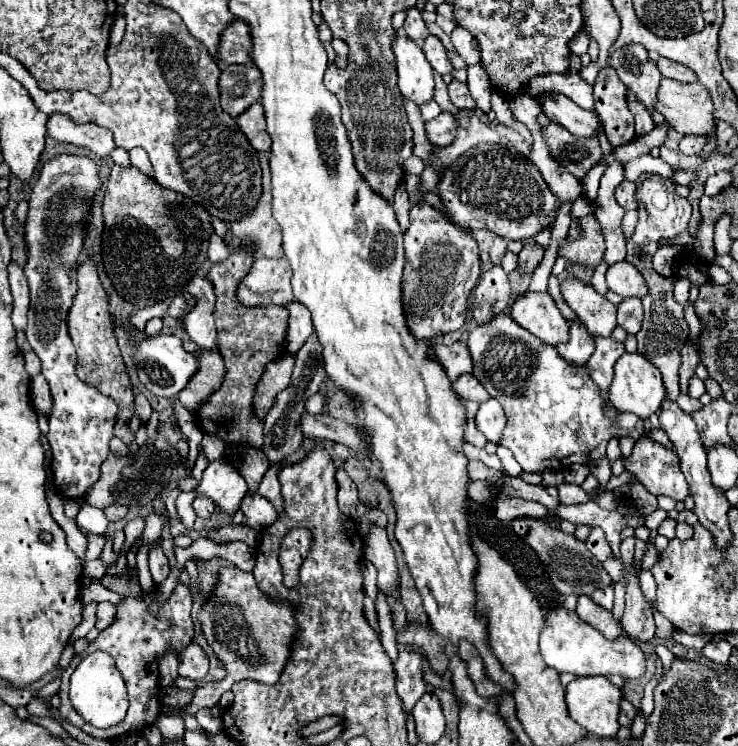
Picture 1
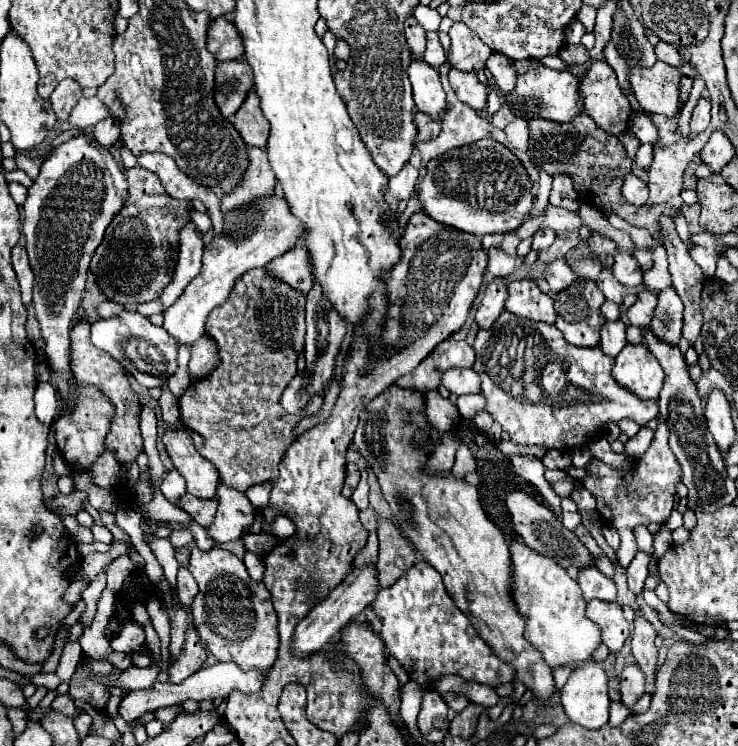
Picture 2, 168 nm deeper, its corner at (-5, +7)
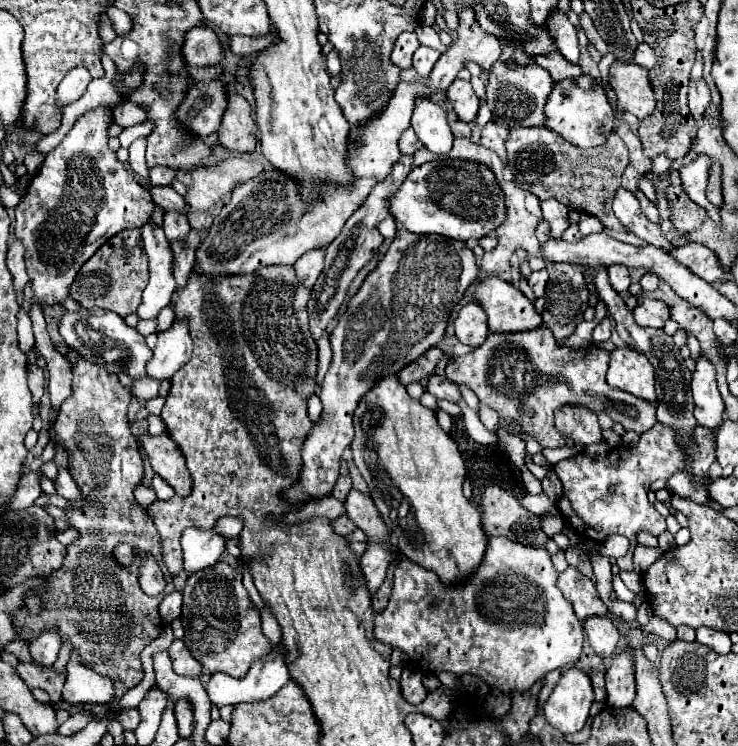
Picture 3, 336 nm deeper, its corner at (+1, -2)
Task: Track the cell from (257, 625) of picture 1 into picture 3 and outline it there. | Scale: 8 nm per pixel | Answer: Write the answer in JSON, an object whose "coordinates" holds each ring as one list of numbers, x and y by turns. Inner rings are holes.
{"coordinates":[[216,562,202,572,190,574,182,594,182,620,186,630,184,644,210,674,222,670,232,678,242,678,252,662,272,650,270,640,262,634,260,612,242,584,240,570,232,568,226,562]]}

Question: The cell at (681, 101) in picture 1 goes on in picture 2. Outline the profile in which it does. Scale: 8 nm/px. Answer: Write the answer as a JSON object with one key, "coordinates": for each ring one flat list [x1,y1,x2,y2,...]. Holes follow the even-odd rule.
{"coordinates":[[656,61,654,67,632,67,630,85,646,113,660,113,666,117,680,115,680,71,676,67,662,61]]}

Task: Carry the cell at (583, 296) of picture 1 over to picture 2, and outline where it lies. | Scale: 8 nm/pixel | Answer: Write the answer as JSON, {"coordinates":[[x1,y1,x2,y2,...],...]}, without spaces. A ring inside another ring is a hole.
{"coordinates":[[556,259,556,261,552,261,552,263,546,267,544,279,548,281,550,291,552,291,552,293,558,293,560,289,566,289,566,287,570,287,572,283,576,283,576,281,578,281,578,275,566,265,564,259]]}

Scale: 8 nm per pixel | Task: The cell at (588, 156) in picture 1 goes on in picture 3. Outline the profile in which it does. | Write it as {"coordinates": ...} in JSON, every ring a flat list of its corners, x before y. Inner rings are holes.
{"coordinates":[[546,126,516,128,510,130,506,138,506,150,508,164,520,188,530,190,540,200,556,198,570,210,596,216,606,228,626,232,626,226,622,226,612,212,612,194,620,188,620,176,628,166,628,148,614,130,606,144,582,150]]}

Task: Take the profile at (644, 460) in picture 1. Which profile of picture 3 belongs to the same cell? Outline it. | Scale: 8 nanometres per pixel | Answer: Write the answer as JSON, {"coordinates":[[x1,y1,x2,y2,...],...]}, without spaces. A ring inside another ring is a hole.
{"coordinates":[[654,424,648,432,642,434,640,442,632,448,626,448,622,446,620,450,612,450,608,454,608,458,604,460,590,460,586,454,576,454,568,460,560,460,558,464,554,464,554,472,556,476,560,478,562,486,564,486,564,492,562,492,562,498,558,500,558,508,562,512,562,516,566,518,566,522,580,534,580,536,586,536,590,540,596,540,596,542,602,542,606,536,610,534,620,534,620,536,626,536,630,540,630,550,626,556,618,558,616,564,620,570,624,572,632,572,632,552,636,548,636,534,640,530,646,530,650,534,662,534,666,530,666,522,664,518,658,514,658,510,654,508,654,504,648,502,646,494,648,494,648,488,654,480,658,478,668,478,672,476,678,468,689,467,691,474,696,476,696,480,701,482,706,476,708,476,709,468,716,460,714,456,714,432,698,426,696,430,696,450,690,457,690,460,684,458,684,453,678,450,676,442,674,442,674,432,672,430,666,430,666,426,658,426]]}

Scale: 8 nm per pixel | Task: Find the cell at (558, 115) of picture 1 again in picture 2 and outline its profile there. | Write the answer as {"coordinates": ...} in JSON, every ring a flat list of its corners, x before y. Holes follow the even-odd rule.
{"coordinates":[[538,65,536,69,530,69,516,77,516,87,508,93,506,103,510,105,510,111,514,115,518,115,526,121,530,121,532,117,540,117,540,119,552,119,552,121,566,123,572,117,582,113,580,111,582,97,578,95,576,85,578,85,578,79,570,71,556,71,556,69]]}

